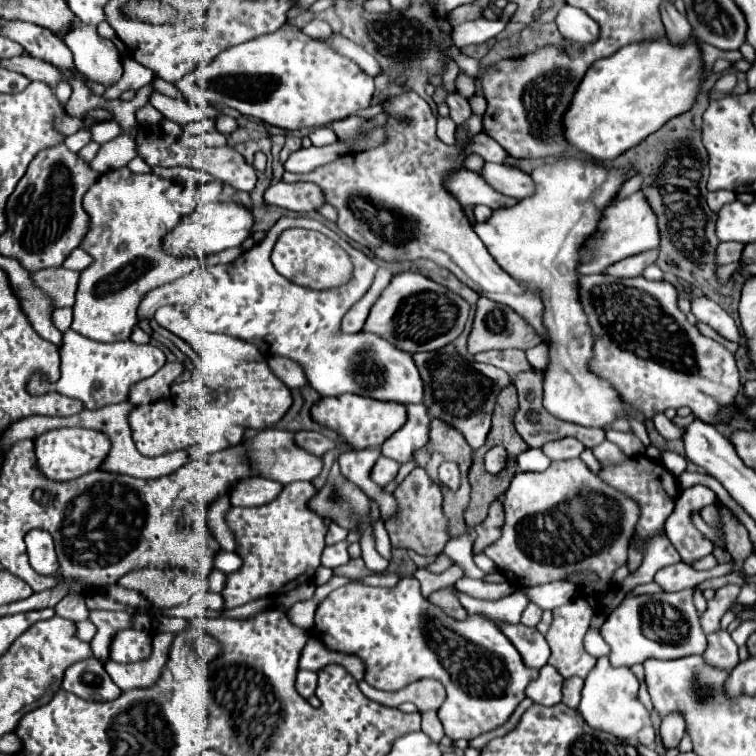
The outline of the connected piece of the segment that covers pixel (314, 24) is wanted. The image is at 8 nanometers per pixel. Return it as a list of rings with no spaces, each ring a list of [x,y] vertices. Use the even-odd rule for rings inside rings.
[[[315,17],[302,29],[302,32],[313,39],[325,39],[331,35],[332,29],[326,22]]]

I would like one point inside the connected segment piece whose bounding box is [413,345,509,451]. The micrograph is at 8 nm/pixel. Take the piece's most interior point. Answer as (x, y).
(463, 394)

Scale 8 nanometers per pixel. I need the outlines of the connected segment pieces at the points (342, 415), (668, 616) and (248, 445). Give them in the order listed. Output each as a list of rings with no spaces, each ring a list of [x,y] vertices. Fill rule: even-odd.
[[[337,395],[337,397],[323,397],[311,409],[313,421],[325,425],[339,433],[339,437],[351,449],[367,449],[367,447],[381,447],[387,437],[391,437],[401,425],[407,421],[405,405],[401,403],[385,403],[377,399],[367,399],[361,395]]]
[[[691,589],[661,595],[627,595],[621,605],[609,613],[599,631],[611,647],[609,659],[613,667],[631,667],[635,663],[643,663],[649,657],[679,659],[687,655],[701,655],[707,647],[705,633],[699,625],[699,613],[693,605]]]
[[[265,429],[259,431],[253,439],[247,439],[241,443],[245,447],[245,457],[251,465],[251,469],[259,475],[259,477],[267,477],[271,481],[279,481],[283,485],[293,483],[293,481],[313,481],[319,471],[321,471],[321,459],[299,449],[293,441],[293,433],[291,431],[283,431],[283,429]]]

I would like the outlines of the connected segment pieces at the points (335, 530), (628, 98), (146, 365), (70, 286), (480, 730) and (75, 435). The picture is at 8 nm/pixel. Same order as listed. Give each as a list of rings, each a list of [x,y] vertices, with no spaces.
[[[329,523],[329,533],[327,533],[327,537],[325,537],[327,545],[345,541],[345,537],[347,537],[347,529],[341,529],[337,523]]]
[[[669,39],[625,45],[615,55],[595,61],[577,85],[563,117],[565,141],[595,161],[619,157],[655,133],[665,121],[691,109],[699,93],[701,71],[697,39],[683,47],[671,45]]]
[[[67,329],[61,345],[61,377],[55,383],[55,391],[79,399],[87,409],[99,409],[111,403],[123,403],[135,381],[151,377],[163,365],[165,355],[155,345],[137,345],[133,341],[99,343]]]
[[[47,269],[31,275],[31,281],[35,287],[39,287],[51,301],[51,307],[71,307],[75,303],[75,291],[79,273],[77,271],[63,269]]]
[[[351,582],[325,597],[315,611],[315,625],[309,629],[323,645],[337,653],[357,655],[365,665],[365,681],[381,691],[399,691],[417,679],[437,679],[447,689],[447,699],[439,707],[439,719],[445,725],[445,735],[455,739],[475,739],[487,731],[501,727],[517,705],[525,699],[525,689],[537,679],[537,669],[523,663],[511,641],[489,621],[479,615],[469,615],[465,621],[447,617],[439,607],[429,603],[419,589],[419,583],[399,583],[393,589],[369,587]]]
[[[55,429],[43,433],[35,441],[37,465],[41,473],[45,473],[49,479],[55,481],[69,481],[89,471],[95,471],[107,453],[109,453],[109,439],[103,433],[91,429]]]

